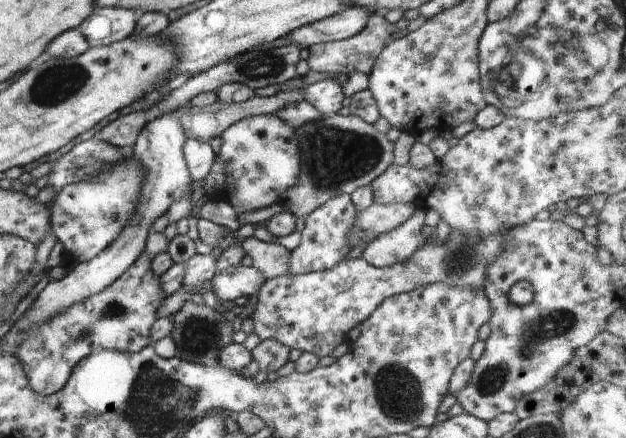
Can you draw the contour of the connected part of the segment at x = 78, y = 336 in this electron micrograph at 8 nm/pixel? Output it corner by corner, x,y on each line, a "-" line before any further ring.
145,250
111,287
73,305
66,313
32,329
23,339
17,356
31,387
42,395
58,392
73,374
74,367
96,350
135,353
151,342
156,310
164,298
160,277
154,274

